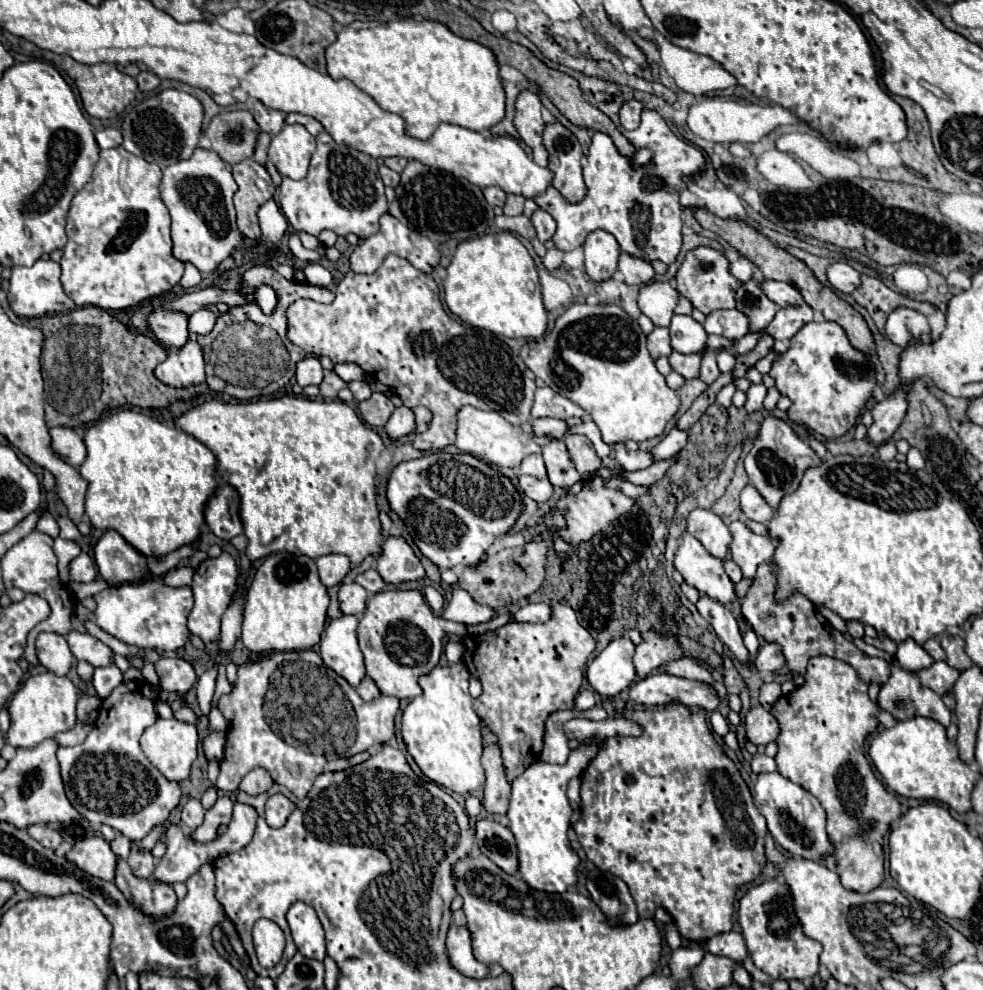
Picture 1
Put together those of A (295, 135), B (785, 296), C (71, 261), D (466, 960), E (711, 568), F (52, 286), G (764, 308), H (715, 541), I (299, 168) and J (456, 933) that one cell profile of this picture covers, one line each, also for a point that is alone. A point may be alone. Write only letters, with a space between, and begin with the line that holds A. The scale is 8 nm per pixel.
A I
B
C
D J
E
F
G
H

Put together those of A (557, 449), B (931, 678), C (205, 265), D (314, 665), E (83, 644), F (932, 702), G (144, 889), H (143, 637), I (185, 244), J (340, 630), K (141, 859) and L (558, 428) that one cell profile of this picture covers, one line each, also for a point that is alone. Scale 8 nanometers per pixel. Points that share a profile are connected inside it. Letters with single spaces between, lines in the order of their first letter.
A
B
C I
D
E
F
G
H
J
K
L

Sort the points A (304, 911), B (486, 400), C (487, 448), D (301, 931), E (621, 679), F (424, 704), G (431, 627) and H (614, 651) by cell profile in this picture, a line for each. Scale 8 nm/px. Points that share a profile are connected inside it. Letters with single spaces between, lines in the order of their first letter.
A D
B
C
E H
F
G

